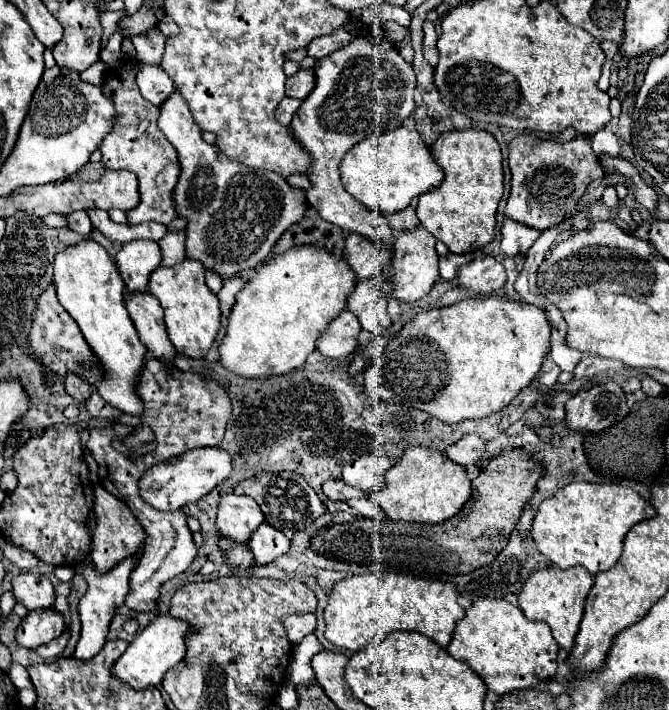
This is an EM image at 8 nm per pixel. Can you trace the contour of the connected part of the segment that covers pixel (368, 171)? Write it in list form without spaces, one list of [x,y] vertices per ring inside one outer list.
[[[399,126],[391,132],[373,134],[353,146],[341,162],[341,180],[345,188],[363,204],[379,214],[395,214],[425,192],[443,182],[443,170],[431,156],[431,146],[415,128]]]

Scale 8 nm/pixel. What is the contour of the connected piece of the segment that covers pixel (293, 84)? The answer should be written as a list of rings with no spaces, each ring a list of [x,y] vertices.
[[[313,68],[299,70],[297,74],[293,74],[293,76],[287,78],[287,96],[305,100],[307,94],[313,88],[315,88],[315,72],[313,72]]]

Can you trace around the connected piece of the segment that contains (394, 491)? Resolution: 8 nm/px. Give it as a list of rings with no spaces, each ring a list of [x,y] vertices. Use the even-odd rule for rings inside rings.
[[[411,446],[385,475],[386,486],[369,498],[377,502],[391,520],[439,524],[453,518],[471,498],[471,480],[463,466],[451,461],[441,450]]]

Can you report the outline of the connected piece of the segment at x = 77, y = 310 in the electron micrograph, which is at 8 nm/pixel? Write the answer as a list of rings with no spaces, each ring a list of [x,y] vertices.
[[[85,240],[55,256],[55,290],[61,306],[81,328],[85,342],[91,346],[103,366],[103,378],[97,382],[99,396],[117,408],[121,414],[143,416],[143,400],[137,394],[139,374],[143,370],[147,348],[141,344],[139,334],[129,318],[123,302],[125,284],[117,266],[107,256],[107,250],[93,240]]]

